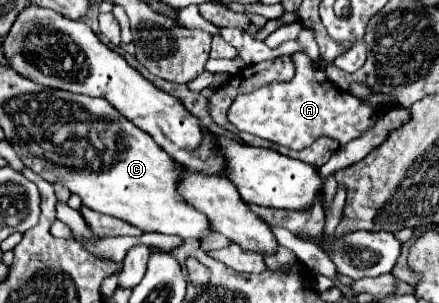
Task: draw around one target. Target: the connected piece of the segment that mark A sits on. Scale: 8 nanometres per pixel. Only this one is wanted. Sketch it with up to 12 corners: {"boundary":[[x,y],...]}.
{"boundary":[[305,53],[291,81],[237,95],[239,131],[293,151],[347,145],[375,111]]}

